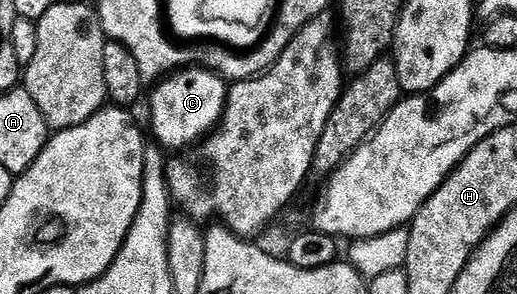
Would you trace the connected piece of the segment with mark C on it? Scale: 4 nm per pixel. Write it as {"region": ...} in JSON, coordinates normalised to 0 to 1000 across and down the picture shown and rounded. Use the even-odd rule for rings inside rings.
{"region":[[[364,224],[315,262],[296,299],[302,299],[294,313],[300,486],[325,510],[356,510],[362,490],[393,480],[424,425],[433,350],[441,340],[443,289],[398,231]]]}

